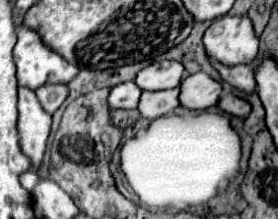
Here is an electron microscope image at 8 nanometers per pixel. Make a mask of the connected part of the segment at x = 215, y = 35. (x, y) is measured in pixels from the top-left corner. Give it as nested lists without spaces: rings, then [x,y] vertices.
[[[246,16],[216,18],[204,34],[204,46],[224,66],[250,64],[258,56],[258,38]]]

